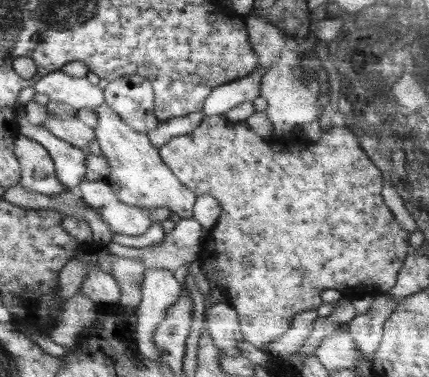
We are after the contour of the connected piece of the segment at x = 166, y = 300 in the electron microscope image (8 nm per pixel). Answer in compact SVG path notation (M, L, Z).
M143 269L144 281L140 288L142 300L137 306L137 323L135 325L135 341L139 355L154 360L163 361L153 335L158 324L163 322L167 310L177 303L182 294L182 284L169 270Z

